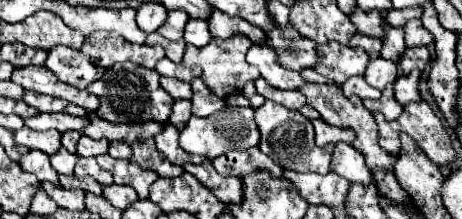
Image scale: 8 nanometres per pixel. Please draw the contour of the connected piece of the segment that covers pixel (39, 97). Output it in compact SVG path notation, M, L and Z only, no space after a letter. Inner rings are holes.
M31 90L25 92L23 102L27 102L29 106L37 108L39 112L67 112L71 116L85 116L87 110L75 104L69 104L67 100L61 98L53 98L53 96L45 96L45 94L35 94Z

